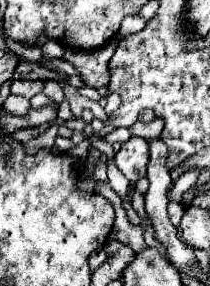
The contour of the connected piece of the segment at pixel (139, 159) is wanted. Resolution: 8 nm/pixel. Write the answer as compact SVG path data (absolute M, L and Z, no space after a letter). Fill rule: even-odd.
M131 137L115 153L115 165L129 179L137 181L147 171L147 141L141 137Z

